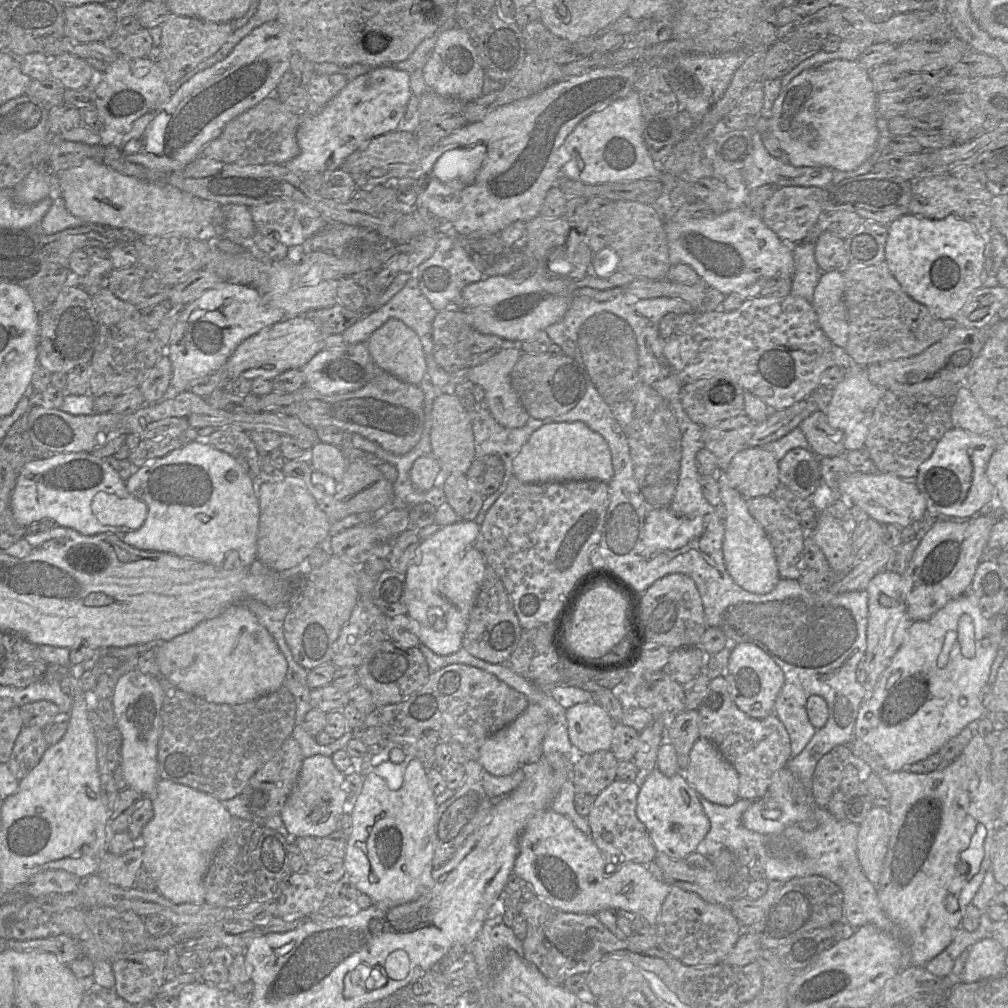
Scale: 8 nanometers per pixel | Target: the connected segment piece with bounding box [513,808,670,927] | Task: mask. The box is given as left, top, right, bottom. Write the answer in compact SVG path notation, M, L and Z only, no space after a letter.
M548 808L534 815L522 831L513 873L532 886L536 897L549 902L557 910L593 915L602 910L628 911L642 916L648 926L656 927L670 885L657 880L643 864L625 863L612 873L606 873L605 866L604 856L592 838L581 832L569 818Z

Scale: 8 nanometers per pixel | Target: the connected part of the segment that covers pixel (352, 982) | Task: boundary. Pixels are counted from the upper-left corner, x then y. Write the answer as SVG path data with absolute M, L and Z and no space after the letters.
M359 964L345 975L343 996L347 999L359 996L382 987L385 982L386 976L379 966Z

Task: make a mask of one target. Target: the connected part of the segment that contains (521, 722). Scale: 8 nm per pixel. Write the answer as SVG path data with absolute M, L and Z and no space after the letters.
M529 704L512 723L489 737L478 748L478 762L494 776L507 776L541 757L541 746L548 729L548 716L537 705Z

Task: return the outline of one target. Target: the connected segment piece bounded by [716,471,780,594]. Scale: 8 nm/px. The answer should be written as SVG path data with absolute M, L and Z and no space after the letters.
M725 471L719 472L716 479L722 503L726 509L725 535L722 546L726 569L734 582L744 590L766 594L775 588L780 579L771 541L763 527L750 514L746 498L731 486Z

